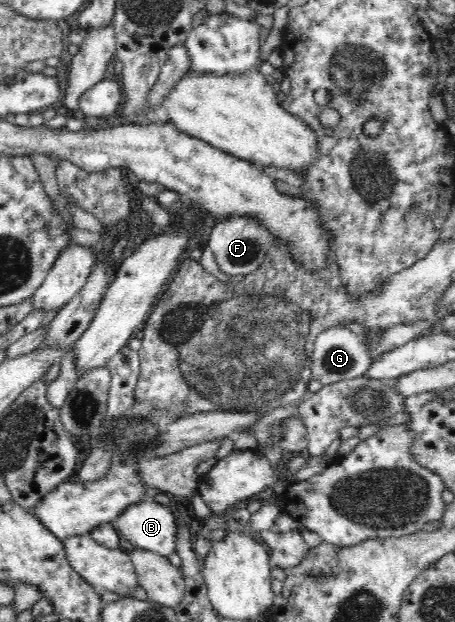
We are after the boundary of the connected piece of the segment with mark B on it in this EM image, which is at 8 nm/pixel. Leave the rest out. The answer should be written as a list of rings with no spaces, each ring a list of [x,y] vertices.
[[[138,502],[124,510],[112,524],[116,526],[123,537],[129,539],[135,547],[154,551],[164,557],[169,557],[176,551],[176,517],[169,507],[157,502]]]

